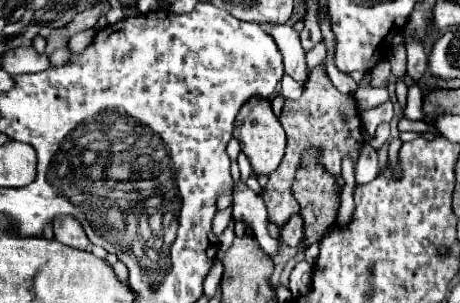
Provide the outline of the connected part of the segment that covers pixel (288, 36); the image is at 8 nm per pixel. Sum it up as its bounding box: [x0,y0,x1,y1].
[270,25,308,83]

